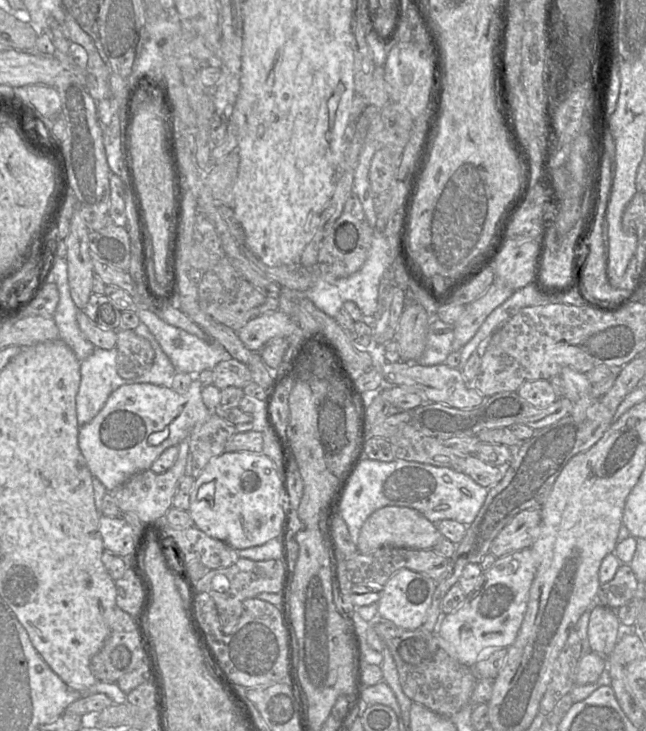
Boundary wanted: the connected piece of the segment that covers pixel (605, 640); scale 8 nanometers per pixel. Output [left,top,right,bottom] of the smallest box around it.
[588,606,620,657]

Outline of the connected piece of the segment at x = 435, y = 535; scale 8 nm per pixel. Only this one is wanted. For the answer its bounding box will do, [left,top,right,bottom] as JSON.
[356,506,442,554]

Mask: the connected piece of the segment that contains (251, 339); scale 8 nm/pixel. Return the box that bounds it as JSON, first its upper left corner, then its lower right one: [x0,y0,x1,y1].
[235,311,297,352]

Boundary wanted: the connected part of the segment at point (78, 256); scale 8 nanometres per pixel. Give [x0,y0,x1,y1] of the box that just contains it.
[66,205,94,310]

